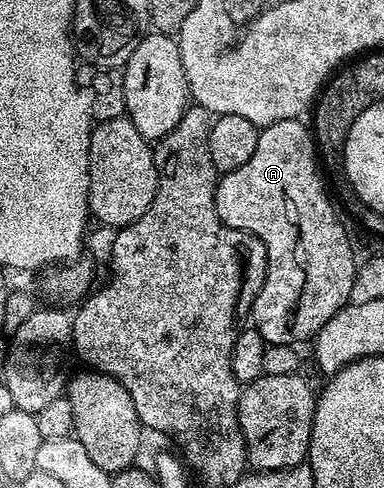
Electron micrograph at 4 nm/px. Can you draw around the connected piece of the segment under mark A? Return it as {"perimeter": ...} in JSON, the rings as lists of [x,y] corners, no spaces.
{"perimeter":[[[300,119],[284,120],[283,122],[275,122],[269,124],[259,131],[259,142],[255,145],[255,154],[251,154],[251,158],[247,162],[243,162],[243,166],[239,166],[239,170],[231,170],[224,173],[218,179],[217,189],[215,190],[215,210],[217,216],[227,226],[232,228],[242,228],[245,232],[249,232],[253,236],[258,236],[263,242],[265,253],[267,254],[267,270],[265,271],[265,281],[259,290],[259,294],[253,300],[251,309],[251,324],[256,328],[257,333],[265,339],[266,345],[271,344],[292,344],[300,345],[300,340],[306,342],[312,341],[316,337],[317,331],[323,327],[333,317],[340,308],[344,308],[350,303],[352,292],[355,292],[357,282],[358,261],[353,261],[353,244],[349,241],[349,236],[345,233],[345,228],[341,225],[341,220],[337,217],[337,212],[333,209],[333,204],[329,201],[329,196],[325,193],[325,184],[321,181],[321,176],[317,173],[319,167],[319,149],[315,143],[315,136],[307,127],[301,125]]]}

